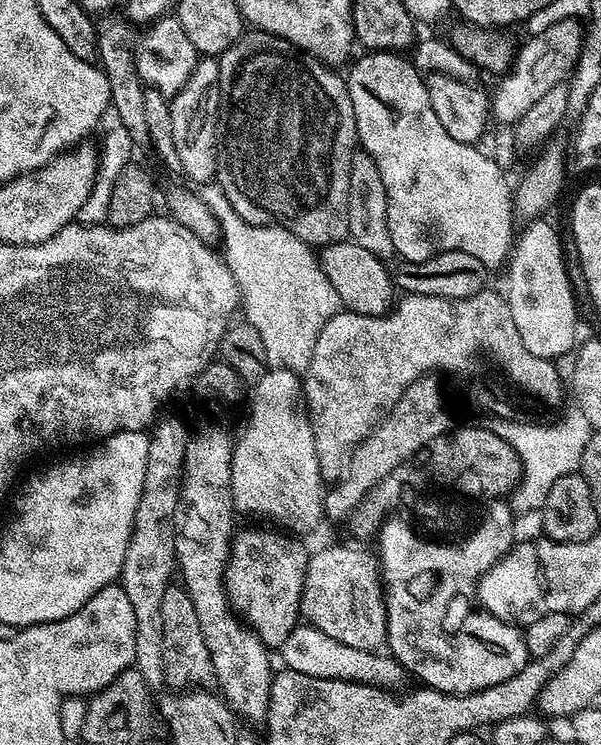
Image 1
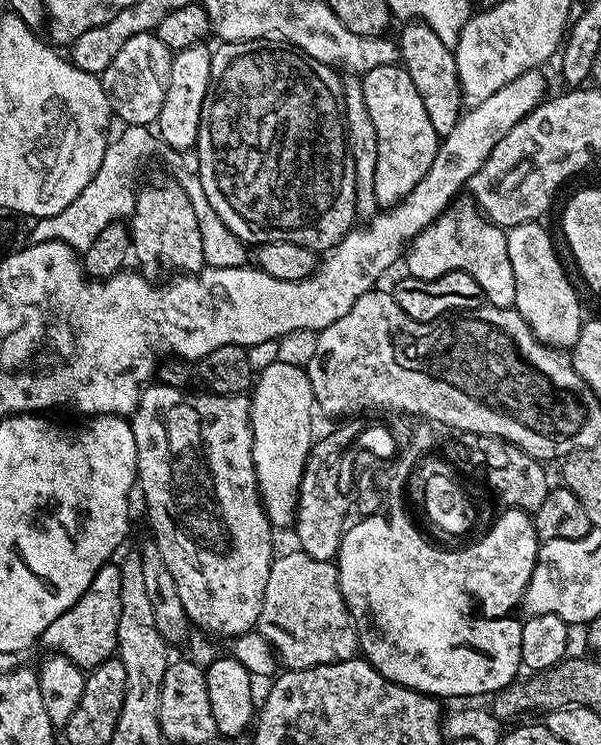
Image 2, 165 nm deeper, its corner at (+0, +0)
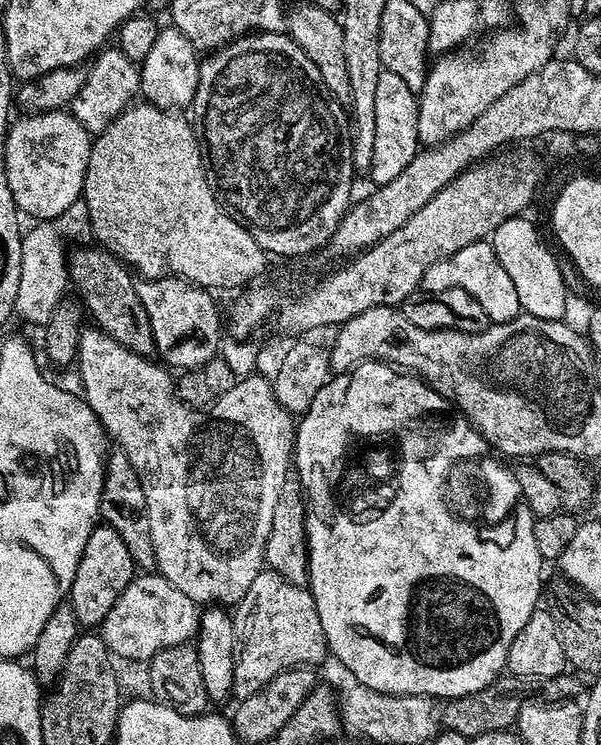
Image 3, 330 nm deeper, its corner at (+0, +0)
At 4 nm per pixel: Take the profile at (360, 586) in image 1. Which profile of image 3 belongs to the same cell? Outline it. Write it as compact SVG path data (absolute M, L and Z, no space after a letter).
M265 570L254 578L250 590L234 608L236 621L236 665L232 696L237 701L262 690L270 678L287 668L317 666L329 655L328 643L318 618L311 591L303 584L291 584L277 572Z

